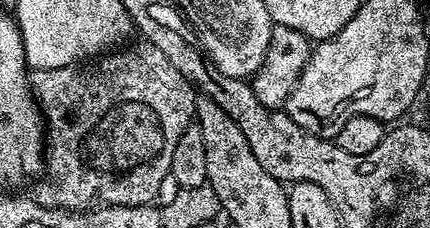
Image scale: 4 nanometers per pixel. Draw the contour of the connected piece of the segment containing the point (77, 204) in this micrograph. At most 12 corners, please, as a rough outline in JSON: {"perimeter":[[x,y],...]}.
{"perimeter":[[146,42],[30,73],[48,205],[152,203],[192,84]]}

